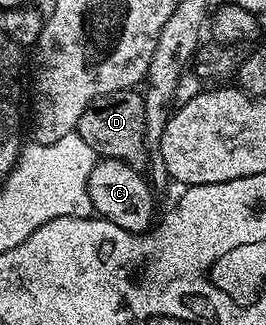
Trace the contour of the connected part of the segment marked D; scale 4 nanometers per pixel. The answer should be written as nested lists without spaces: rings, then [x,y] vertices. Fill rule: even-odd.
[[[137,89],[117,90],[105,94],[84,108],[78,117],[76,133],[92,148],[99,159],[111,158],[127,162],[135,168],[147,165],[147,150],[145,148],[145,100]]]

